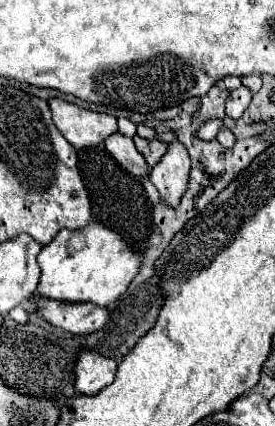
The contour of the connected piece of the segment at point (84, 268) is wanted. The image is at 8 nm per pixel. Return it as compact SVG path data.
M93 221L79 231L59 231L53 243L47 243L39 255L37 263L41 267L41 279L37 291L29 301L23 303L23 309L33 315L39 311L37 299L53 299L61 303L95 303L107 307L119 295L125 293L129 283L139 271L141 253L133 251L119 233L103 227Z

